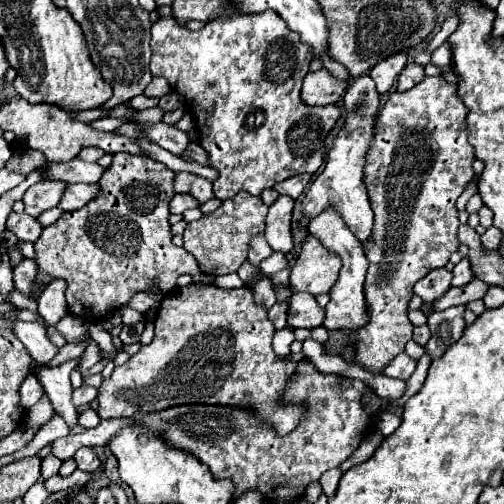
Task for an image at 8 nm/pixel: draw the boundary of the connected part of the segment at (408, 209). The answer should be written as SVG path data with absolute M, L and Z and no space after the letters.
M424 77L416 87L404 93L392 93L376 115L376 133L364 163L364 185L374 211L372 235L366 243L362 243L370 261L364 283L370 321L356 333L356 363L372 373L382 373L382 369L396 355L400 355L404 345L412 339L414 325L410 323L406 311L414 283L426 277L432 269L444 267L450 261L450 255L460 247L456 237L460 227L456 199L460 197L464 185L474 177L474 149L466 139L466 113L464 103L456 95L456 85L448 83L444 77Z

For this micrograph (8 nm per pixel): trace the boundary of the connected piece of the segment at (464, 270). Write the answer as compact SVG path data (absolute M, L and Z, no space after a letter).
M460 261L456 267L454 267L454 279L452 279L452 285L454 287L462 287L468 283L468 263L466 261Z

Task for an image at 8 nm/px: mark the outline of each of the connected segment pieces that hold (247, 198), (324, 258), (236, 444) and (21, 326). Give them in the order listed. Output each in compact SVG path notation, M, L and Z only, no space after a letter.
M240 191L234 199L224 201L214 213L204 215L194 223L188 223L184 231L184 249L196 257L200 271L208 275L234 273L246 261L250 239L256 233L264 231L266 213L268 213L268 207L262 203L260 197Z
M308 235L302 245L302 253L292 267L292 291L308 291L312 295L328 293L340 273L340 257L328 251L320 239Z
M304 359L298 363L296 377L290 379L282 401L296 405L300 403L306 407L306 411L302 423L286 437L278 437L270 425L260 423L250 411L244 409L218 405L180 405L160 413L136 413L128 419L108 419L96 429L60 437L52 441L52 455L64 461L74 457L80 447L104 447L108 439L122 427L138 421L152 431L164 431L168 445L196 455L210 467L216 479L232 477L236 483L236 497L240 497L246 489L258 489L268 497L270 503L288 503L294 497L302 497L306 485L318 481L322 473L344 463L360 445L360 441L374 429L372 413L360 401L366 391L372 391L366 383L348 377L342 379L340 375L322 375L308 359Z
M18 321L16 327L14 327L14 333L26 345L26 349L30 351L30 355L34 357L34 361L38 365L50 363L54 359L54 355L59 351L59 348L48 339L46 327L42 327L40 323Z

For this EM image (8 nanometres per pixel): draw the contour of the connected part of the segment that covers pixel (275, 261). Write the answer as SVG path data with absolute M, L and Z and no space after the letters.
M272 253L268 259L264 259L260 263L260 271L264 275L274 275L274 273L278 273L284 267L286 267L286 257L282 253Z

